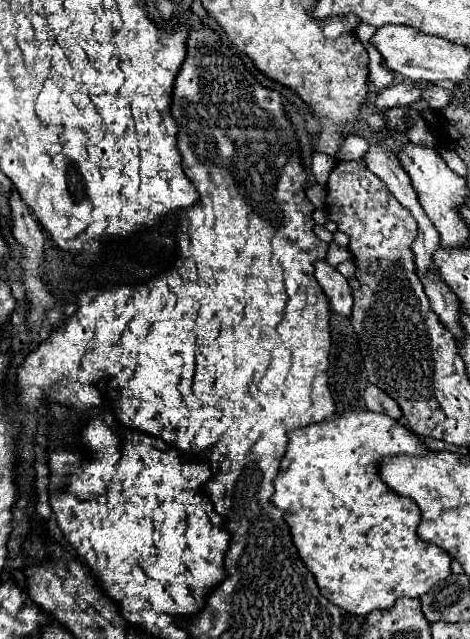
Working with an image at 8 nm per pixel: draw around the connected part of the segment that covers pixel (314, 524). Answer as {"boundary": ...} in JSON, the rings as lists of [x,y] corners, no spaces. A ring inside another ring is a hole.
{"boundary":[[[364,410],[364,412],[346,412],[342,416],[336,416],[332,420],[324,420],[320,424],[310,424],[310,426],[302,426],[302,428],[296,428],[288,434],[288,448],[286,448],[286,454],[280,462],[280,472],[278,476],[274,478],[274,496],[272,496],[272,502],[274,506],[278,506],[280,510],[284,510],[284,520],[288,522],[290,530],[292,530],[292,536],[294,536],[294,544],[300,552],[300,558],[304,560],[304,564],[308,566],[308,570],[316,576],[316,582],[320,586],[320,592],[336,606],[340,606],[344,612],[350,612],[350,614],[358,614],[358,616],[366,616],[370,614],[372,610],[380,608],[390,608],[398,598],[420,598],[422,594],[426,594],[436,582],[448,578],[448,574],[452,572],[450,570],[450,564],[452,564],[452,558],[446,550],[438,548],[436,544],[426,544],[424,540],[418,538],[418,524],[420,524],[420,508],[418,504],[408,498],[408,496],[400,496],[396,494],[382,478],[380,478],[380,460],[386,458],[386,456],[400,456],[400,454],[410,454],[410,456],[426,456],[430,452],[430,448],[424,444],[424,440],[410,432],[410,428],[406,428],[402,422],[394,420],[394,418],[388,418],[386,414],[380,414],[380,412],[370,412],[370,410]]]}

